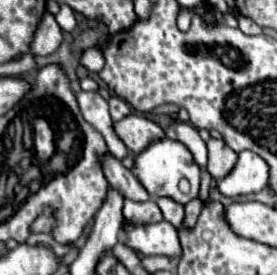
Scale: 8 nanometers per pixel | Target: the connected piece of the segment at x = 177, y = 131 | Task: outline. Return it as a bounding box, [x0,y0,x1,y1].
[167,122,207,168]

